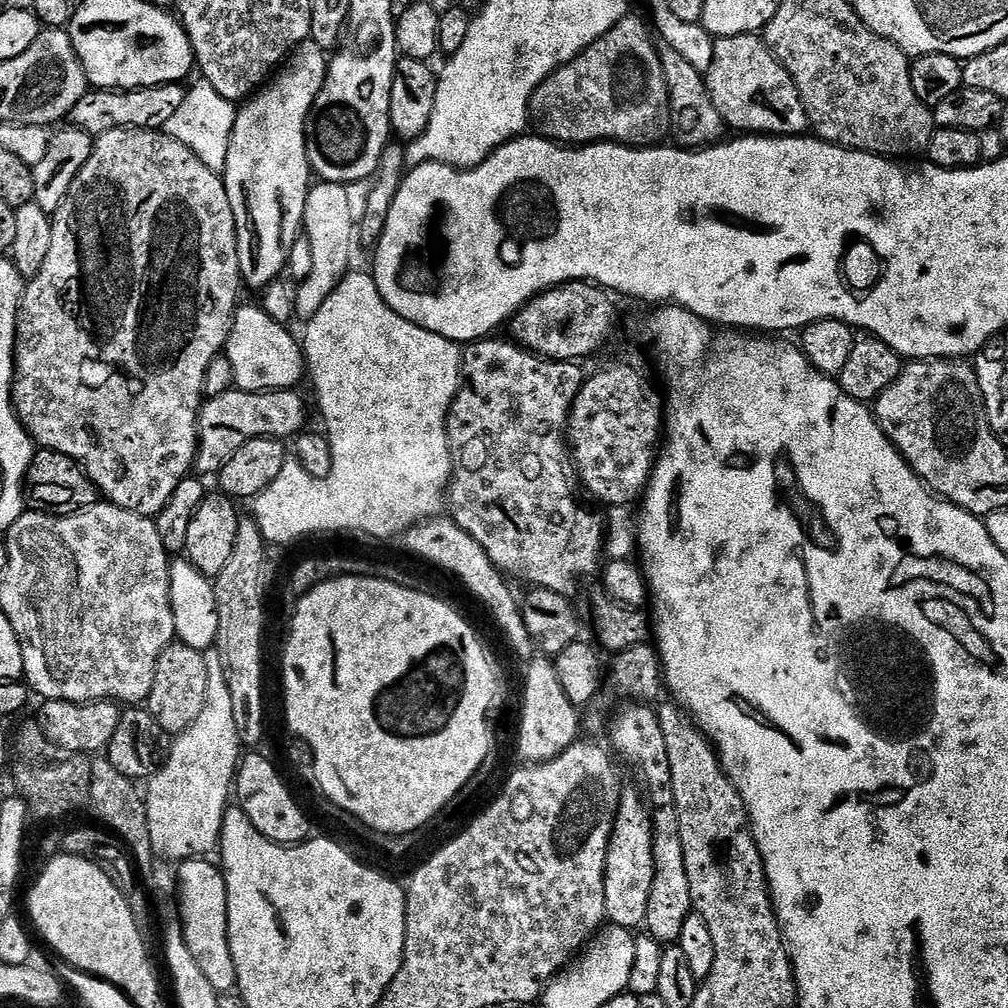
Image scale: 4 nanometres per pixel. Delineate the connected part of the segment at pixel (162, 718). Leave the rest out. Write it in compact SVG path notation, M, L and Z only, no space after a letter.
M179 642L170 643L158 658L154 684L146 701L147 710L156 719L158 726L162 726L162 730L170 734L184 732L202 712L208 685L204 653Z

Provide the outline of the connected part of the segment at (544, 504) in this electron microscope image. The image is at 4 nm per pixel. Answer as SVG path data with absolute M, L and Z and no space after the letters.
M485 338L469 343L462 352L464 361L460 371L460 389L448 411L448 445L452 451L452 480L448 484L446 493L446 508L450 518L459 528L466 530L466 534L470 534L470 538L474 538L478 546L486 550L490 562L494 562L494 566L501 572L509 577L521 576L522 579L529 580L529 585L554 590L558 594L572 598L580 588L579 580L584 580L595 572L597 575L601 571L602 561L606 556L605 513L595 503L586 499L586 489L580 483L580 475L576 473L576 466L572 462L572 453L566 439L568 412L572 408L574 398L580 392L580 387L584 384L586 372L580 369L583 367L579 363L567 360L545 360L543 356L529 352L527 348L511 339L496 339Z

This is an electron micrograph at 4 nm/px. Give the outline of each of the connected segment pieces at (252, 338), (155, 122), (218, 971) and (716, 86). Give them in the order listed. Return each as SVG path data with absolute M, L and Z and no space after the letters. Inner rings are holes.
M259 305L237 307L231 332L225 344L224 355L231 364L233 383L243 392L289 391L295 389L306 374L303 345L288 332L285 325L272 320Z
M180 84L123 90L93 89L78 100L68 120L73 127L86 130L93 138L120 128L159 131L165 129L168 120L178 112L185 93L185 87Z
M201 858L183 861L179 865L178 892L180 888L180 917L178 923L184 929L184 941L198 962L206 982L214 986L217 994L228 994L236 988L236 967L230 954L228 941L228 891L223 871L211 859Z
M759 35L719 37L714 46L714 62L710 62L710 70L706 74L706 83L714 106L718 106L718 114L722 114L729 129L737 128L737 133L802 136L809 131L810 121L806 114L806 106L802 102L794 78L788 73L786 66L778 62L778 58Z

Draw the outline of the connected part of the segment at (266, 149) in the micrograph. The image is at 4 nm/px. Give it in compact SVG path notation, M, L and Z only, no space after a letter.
M312 39L304 40L292 51L286 61L286 67L277 71L236 113L222 179L226 194L230 198L230 210L234 210L240 275L247 287L249 284L252 288L263 290L279 281L288 267L290 250L301 235L306 194L314 176L308 165L310 117L314 102L326 82L329 59L329 53L319 48Z

